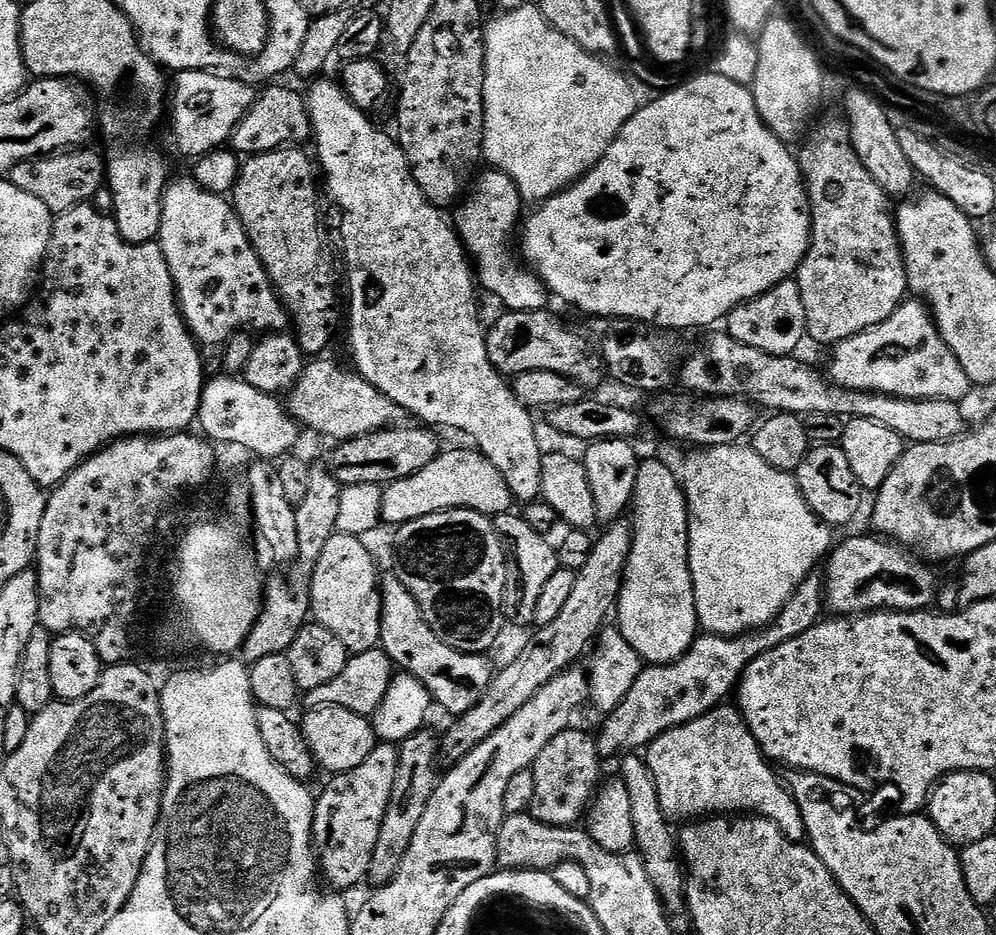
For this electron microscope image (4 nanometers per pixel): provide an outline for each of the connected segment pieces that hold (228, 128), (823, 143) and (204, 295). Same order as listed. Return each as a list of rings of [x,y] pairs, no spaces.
[[[209,72],[175,73],[170,84],[170,108],[172,104],[172,140],[177,150],[184,156],[199,158],[223,149],[257,95],[253,85],[234,78],[222,78]]]
[[[837,118],[818,125],[816,129],[813,127],[803,144],[804,149],[798,152],[798,163],[804,187],[808,189],[812,241],[794,279],[802,290],[802,306],[806,306],[807,335],[811,339],[813,336],[820,344],[835,346],[846,338],[862,334],[867,328],[886,322],[909,295],[908,275],[904,269],[900,236],[896,232],[894,208],[888,205],[891,204],[890,197],[880,189],[878,182],[874,182],[874,178],[870,178],[866,166],[862,166],[850,142],[847,123]]]
[[[194,178],[173,179],[164,189],[158,243],[172,279],[175,303],[180,309],[185,328],[197,345],[223,346],[241,329],[264,328],[260,330],[283,332],[289,327],[288,313],[276,297],[270,278],[236,216],[236,209],[221,193],[207,192]]]

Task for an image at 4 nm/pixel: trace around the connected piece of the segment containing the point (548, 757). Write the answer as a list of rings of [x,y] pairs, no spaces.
[[[570,726],[559,732],[546,746],[542,746],[542,754],[531,766],[534,774],[534,800],[530,814],[538,822],[546,822],[550,826],[571,828],[576,820],[587,813],[601,783],[600,763],[602,757],[596,749],[595,739],[591,735],[579,732],[576,726]]]

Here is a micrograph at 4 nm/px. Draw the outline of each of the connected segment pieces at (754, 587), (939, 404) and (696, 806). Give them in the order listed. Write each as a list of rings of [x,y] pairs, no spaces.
[[[739,443],[723,444],[717,448],[705,448],[693,452],[696,453],[684,464],[682,487],[684,497],[688,499],[688,570],[692,575],[696,619],[699,627],[705,633],[735,638],[743,636],[746,632],[753,632],[755,628],[766,627],[781,612],[797,586],[814,571],[816,565],[819,565],[816,563],[820,559],[821,563],[829,555],[834,544],[834,539],[832,540],[833,529],[821,522],[810,510],[810,506],[804,501],[804,496],[800,493],[800,487],[796,484],[795,475],[791,472],[774,470],[768,462],[762,462],[762,458],[750,446],[741,446]]]
[[[716,330],[701,342],[700,348],[696,348],[688,356],[684,365],[679,365],[678,380],[685,384],[690,391],[696,392],[697,397],[711,398],[725,396],[735,400],[746,400],[757,409],[769,408],[769,413],[790,412],[793,416],[805,417],[810,412],[818,414],[834,414],[848,420],[869,420],[886,426],[886,430],[894,430],[894,434],[901,436],[909,445],[914,444],[945,444],[948,440],[959,440],[965,435],[964,412],[955,400],[902,400],[897,396],[887,396],[881,392],[863,392],[862,390],[850,390],[840,388],[833,384],[827,375],[815,372],[807,368],[802,361],[796,360],[795,355],[775,356],[765,354],[763,350],[754,350],[754,346],[742,346],[742,342],[734,342],[727,331]]]
[[[725,702],[719,708],[711,708],[689,724],[662,734],[653,744],[648,745],[646,759],[650,774],[654,774],[654,786],[658,786],[658,802],[662,804],[664,815],[672,822],[692,822],[697,818],[712,818],[717,814],[751,814],[759,816],[761,820],[774,822],[787,840],[803,841],[804,823],[798,802],[792,797],[785,781],[776,777],[772,769],[775,767],[758,746],[754,734],[750,734],[739,707],[732,705],[731,708],[730,705]]]

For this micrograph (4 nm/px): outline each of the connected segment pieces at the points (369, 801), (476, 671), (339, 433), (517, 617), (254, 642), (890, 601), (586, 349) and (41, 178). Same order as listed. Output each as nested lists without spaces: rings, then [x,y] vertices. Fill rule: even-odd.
[[[377,743],[374,750],[354,770],[335,773],[332,780],[325,786],[314,800],[312,813],[312,835],[314,837],[314,852],[318,857],[318,872],[329,884],[331,891],[336,894],[347,893],[347,888],[355,884],[364,884],[370,870],[370,858],[374,852],[374,845],[378,842],[378,830],[382,818],[386,816],[386,806],[390,802],[390,790],[394,788],[394,774],[397,770],[397,745]]]
[[[394,578],[385,579],[380,598],[379,647],[401,673],[413,676],[432,696],[437,709],[445,708],[453,717],[470,710],[486,694],[494,675],[494,667],[487,655],[478,652],[459,652],[442,642],[426,626],[422,610],[408,590]]]
[[[328,358],[309,359],[300,372],[296,385],[289,388],[286,393],[286,409],[301,429],[308,431],[309,428],[310,431],[317,432],[320,436],[329,436],[332,442],[343,442],[383,428],[404,426],[409,423],[410,417],[407,410],[395,404],[390,398],[386,398],[373,384],[366,382],[355,371],[346,372],[334,361],[324,359]]]
[[[501,514],[494,520],[506,558],[508,581],[504,587],[504,612],[510,617],[511,623],[528,626],[532,624],[538,597],[550,579],[550,574],[554,574],[560,567],[560,559],[556,557],[555,547],[551,543],[548,545],[547,538],[539,532],[541,529],[535,523],[527,524],[522,517],[512,515]]]
[[[327,467],[312,468],[310,486],[306,486],[306,496],[294,508],[298,528],[298,552],[290,568],[292,573],[289,574],[288,581],[271,579],[267,581],[264,604],[250,634],[246,634],[244,639],[242,656],[249,665],[258,662],[258,658],[270,658],[270,654],[285,655],[294,638],[298,638],[298,630],[302,630],[305,624],[309,623],[312,607],[310,586],[314,566],[318,564],[322,550],[326,550],[326,542],[330,542],[330,538],[334,535],[341,489],[342,486],[332,477]]]
[[[871,535],[852,536],[841,544],[839,541],[831,549],[824,577],[827,611],[843,618],[863,616],[869,612],[922,612],[931,609],[938,596],[936,576],[928,569],[931,567],[913,558],[899,544]]]
[[[551,310],[536,312],[505,311],[486,332],[490,362],[505,378],[515,378],[530,370],[550,371],[570,378],[579,388],[591,390],[606,380],[604,359],[583,335],[567,328]]]
[[[65,150],[59,154],[41,156],[34,160],[23,160],[8,171],[6,179],[18,190],[26,190],[33,198],[38,198],[53,214],[69,212],[79,204],[95,201],[100,188],[106,184],[106,160],[96,152],[88,150]]]

